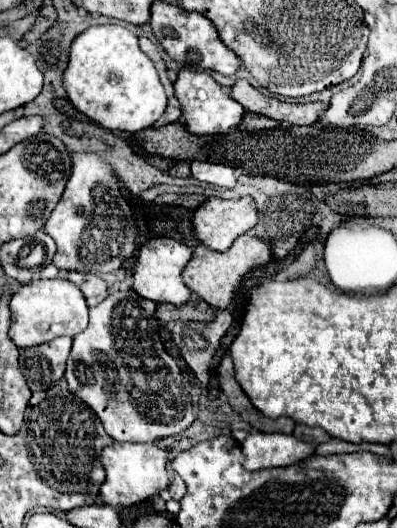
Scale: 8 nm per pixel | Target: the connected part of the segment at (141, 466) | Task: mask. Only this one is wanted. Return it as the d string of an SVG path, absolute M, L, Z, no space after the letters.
M113 441L111 445L107 445L101 451L99 459L101 459L101 465L107 473L107 477L101 485L101 499L105 505L131 507L135 503L149 499L151 495L155 495L157 491L161 491L169 485L167 451L155 443L119 443L119 441Z

